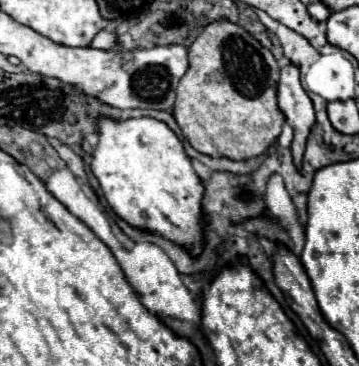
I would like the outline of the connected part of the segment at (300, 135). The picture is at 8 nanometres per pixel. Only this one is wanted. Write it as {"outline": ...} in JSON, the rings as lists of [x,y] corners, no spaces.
{"outline":[[[293,64],[281,68],[281,78],[277,84],[277,104],[285,116],[285,122],[293,128],[291,156],[295,168],[299,170],[305,150],[305,140],[315,122],[315,110],[307,92],[301,88],[299,68]]]}

